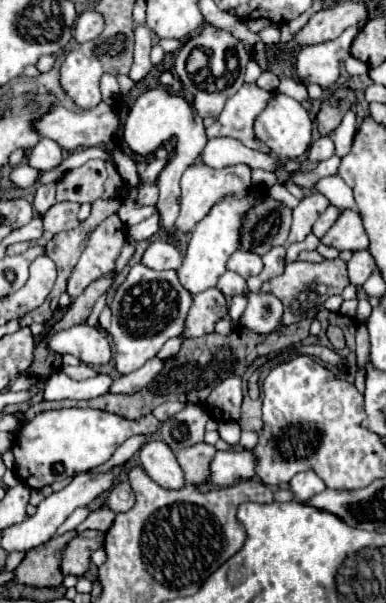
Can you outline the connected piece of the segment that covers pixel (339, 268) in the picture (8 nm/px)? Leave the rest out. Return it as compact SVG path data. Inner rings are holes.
M335 258L335 260L325 260L321 264L295 260L295 262L287 264L287 268L281 276L263 282L261 292L263 294L271 292L273 296L277 296L283 302L283 316L281 316L283 324L295 324L303 318L315 316L319 312L319 308L323 308L323 302L329 296L341 294L347 286L349 286L349 276L347 276L347 264L343 260Z

